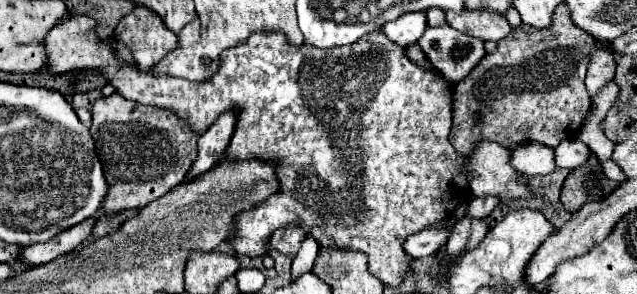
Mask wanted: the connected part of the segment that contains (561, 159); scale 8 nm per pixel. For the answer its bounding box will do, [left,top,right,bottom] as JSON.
[556,138,590,170]

